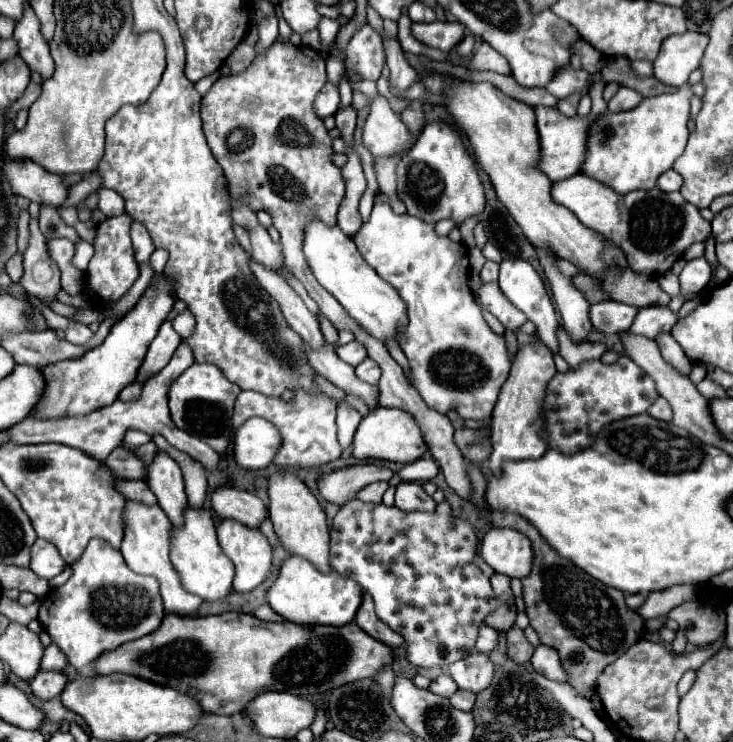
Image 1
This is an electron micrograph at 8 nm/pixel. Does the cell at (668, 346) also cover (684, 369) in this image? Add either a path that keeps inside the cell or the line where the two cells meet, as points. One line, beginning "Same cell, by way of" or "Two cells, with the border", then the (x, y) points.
Same cell, by way of (676, 358)

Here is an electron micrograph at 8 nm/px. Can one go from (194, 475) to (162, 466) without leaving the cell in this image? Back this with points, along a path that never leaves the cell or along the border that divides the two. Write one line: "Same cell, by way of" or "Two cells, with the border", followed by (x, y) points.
Two cells, with the border (159, 451), (167, 452), (180, 465), (184, 475), (188, 505)

